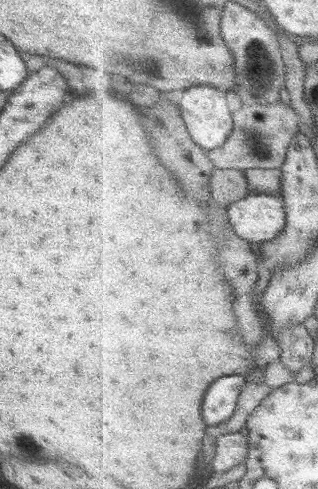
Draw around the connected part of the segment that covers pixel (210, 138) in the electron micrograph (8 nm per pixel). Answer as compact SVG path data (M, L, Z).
M193 86L191 90L185 92L185 96L181 94L181 109L193 139L208 151L225 146L229 136L234 133L235 112L229 104L229 94L226 90L215 86Z

